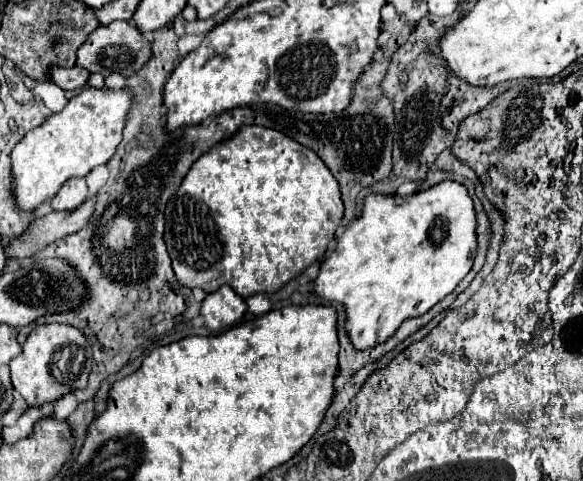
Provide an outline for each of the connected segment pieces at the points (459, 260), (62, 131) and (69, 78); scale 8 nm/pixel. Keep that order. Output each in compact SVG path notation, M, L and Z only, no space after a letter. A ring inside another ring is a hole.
M447 179L447 181L441 181L441 183L425 189L425 191L417 191L417 193L405 195L405 197L403 195L397 195L397 193L395 195L371 193L371 195L365 197L363 209L361 209L361 215L357 217L357 221L353 221L345 229L345 233L337 239L335 251L321 263L319 277L315 279L315 293L321 295L327 301L339 301L339 303L343 303L347 307L347 331L349 331L349 337L351 337L351 341L353 341L353 345L357 349L367 349L367 347L373 347L377 343L383 343L387 337L391 337L405 319L423 315L435 303L439 303L445 295L449 295L457 287L457 283L471 271L475 253L477 253L477 219L475 219L475 211L473 211L473 201L471 201L469 191L467 191L467 187L463 183L453 181L453 179Z
M85 89L77 93L61 113L55 113L47 123L29 131L11 153L11 195L19 211L33 213L43 203L51 201L63 183L73 177L85 177L99 165L105 165L121 143L121 131L131 105L131 93L125 89Z
M81 67L73 69L51 69L51 79L55 85L59 85L63 91L75 91L87 85L89 71Z

